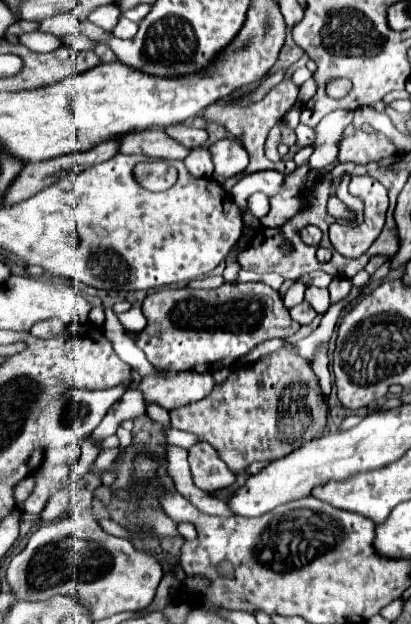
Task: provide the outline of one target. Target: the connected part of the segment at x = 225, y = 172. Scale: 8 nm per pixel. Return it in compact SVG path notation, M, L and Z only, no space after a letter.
M223 138L215 144L211 144L209 152L211 152L213 164L215 164L213 176L217 182L223 182L225 178L229 178L233 174L243 172L249 164L249 154L237 140Z

